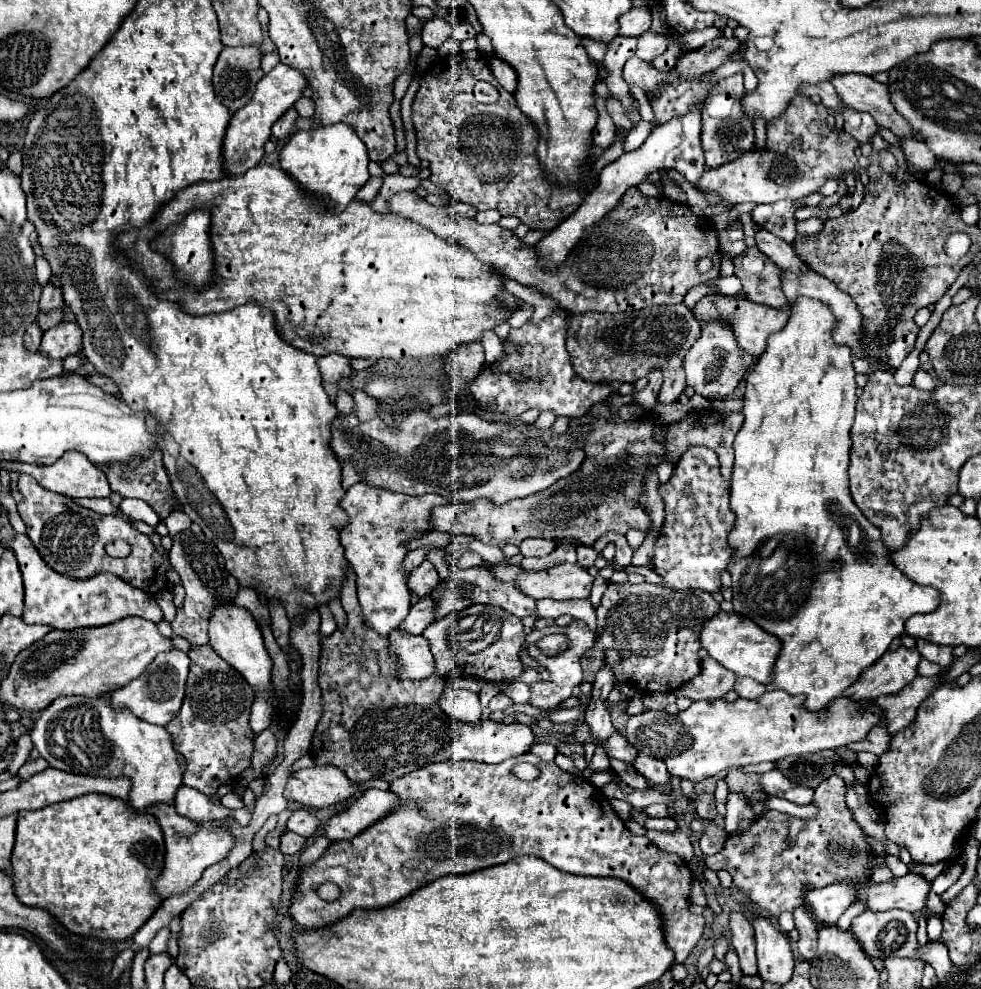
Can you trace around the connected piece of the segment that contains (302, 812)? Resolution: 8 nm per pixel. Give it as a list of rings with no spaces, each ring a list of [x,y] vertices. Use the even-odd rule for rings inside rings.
[[[299,809],[299,811],[293,811],[289,821],[287,821],[287,829],[297,833],[297,835],[303,835],[303,837],[311,837],[319,827],[319,821],[315,815],[311,815],[307,809]]]

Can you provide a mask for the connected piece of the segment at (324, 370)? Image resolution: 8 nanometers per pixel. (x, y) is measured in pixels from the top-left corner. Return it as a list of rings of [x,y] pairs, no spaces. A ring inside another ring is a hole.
[[[337,353],[325,355],[317,359],[319,371],[321,371],[321,379],[325,383],[337,383],[341,379],[347,379],[351,375],[351,367],[349,367],[349,359]]]

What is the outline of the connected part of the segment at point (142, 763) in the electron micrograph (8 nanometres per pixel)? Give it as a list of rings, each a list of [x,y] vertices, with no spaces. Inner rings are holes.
[[[109,695],[103,697],[59,697],[55,699],[45,711],[35,721],[35,727],[31,729],[31,739],[35,743],[35,749],[39,755],[53,767],[61,769],[67,773],[75,775],[91,775],[91,777],[129,777],[131,779],[131,795],[129,795],[129,805],[143,813],[147,807],[155,803],[173,803],[177,789],[183,785],[183,771],[185,771],[185,759],[175,751],[171,743],[171,735],[167,733],[165,727],[145,723],[137,719],[131,711],[113,711],[109,703]]]

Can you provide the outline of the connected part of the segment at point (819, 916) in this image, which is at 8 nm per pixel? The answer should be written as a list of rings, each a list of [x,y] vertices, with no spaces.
[[[851,881],[833,883],[825,889],[813,889],[805,895],[805,903],[793,911],[795,929],[799,931],[797,949],[803,959],[813,959],[817,951],[817,935],[821,925],[835,925],[843,911],[857,899],[859,887]]]

